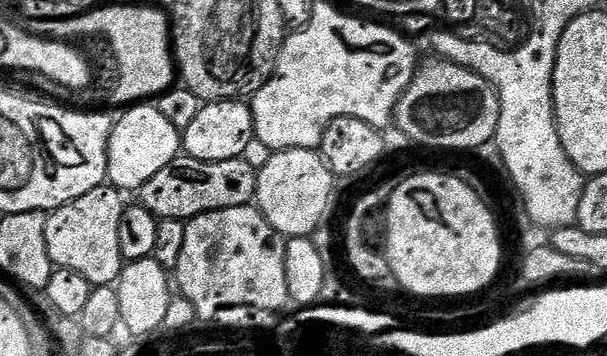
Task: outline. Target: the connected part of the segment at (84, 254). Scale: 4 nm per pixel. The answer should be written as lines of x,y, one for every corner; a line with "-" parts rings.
110,184
93,188
85,196
66,202
60,210
47,214
45,248
49,248
51,265
69,268
85,276
92,287
110,286
118,283
125,259
121,252
121,216
125,209
124,195

